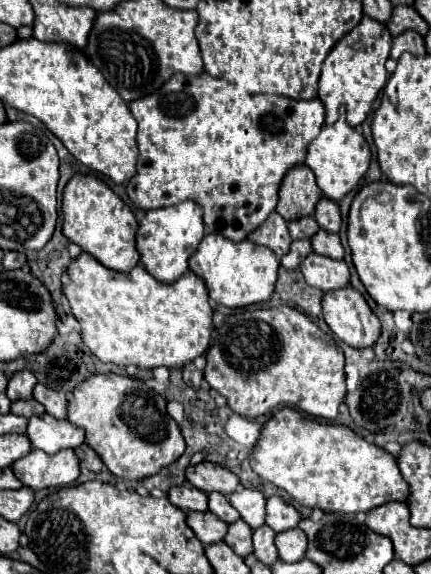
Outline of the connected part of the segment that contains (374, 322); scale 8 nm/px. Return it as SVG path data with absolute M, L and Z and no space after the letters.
M351 285L325 293L321 313L329 329L351 347L371 347L381 335L377 315L369 309L365 297Z

